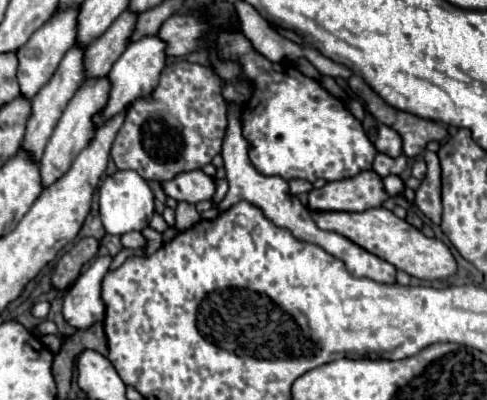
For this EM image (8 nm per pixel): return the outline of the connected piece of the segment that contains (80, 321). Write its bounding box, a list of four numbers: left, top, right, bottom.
[63,256,111,330]

